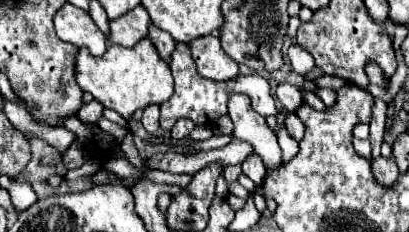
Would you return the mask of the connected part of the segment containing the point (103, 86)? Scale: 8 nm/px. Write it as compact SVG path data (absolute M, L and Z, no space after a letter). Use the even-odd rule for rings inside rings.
M148 37L140 39L134 47L110 43L102 57L88 55L88 51L82 47L76 57L76 81L84 91L92 93L96 101L118 111L124 119L130 119L136 109L144 109L150 103L164 103L164 99L172 97L174 91L172 71Z

